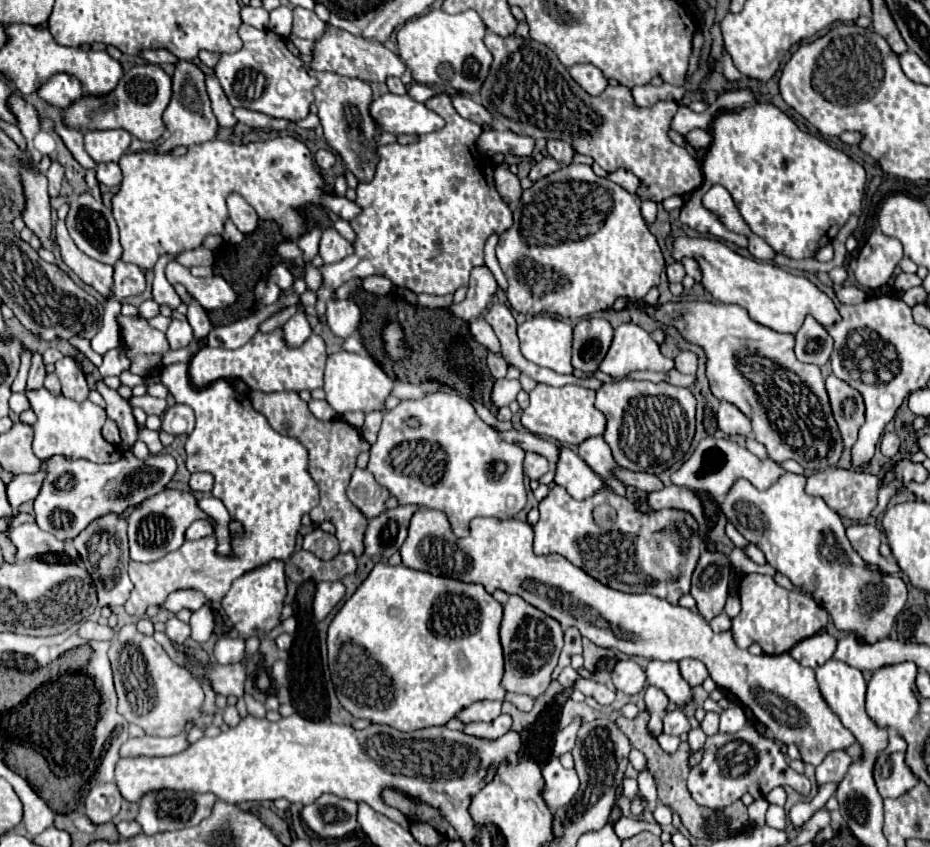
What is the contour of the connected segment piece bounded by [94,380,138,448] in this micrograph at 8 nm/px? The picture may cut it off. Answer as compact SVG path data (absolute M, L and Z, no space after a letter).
M96 380L94 384L96 384L96 390L106 400L108 418L112 418L118 424L118 428L120 428L120 436L122 436L120 448L132 446L136 442L136 438L138 438L138 428L136 428L136 420L134 420L130 404L114 388L108 388L104 384L104 380Z

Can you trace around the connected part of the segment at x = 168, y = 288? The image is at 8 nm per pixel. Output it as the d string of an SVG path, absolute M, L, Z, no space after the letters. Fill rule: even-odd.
M162 256L160 260L158 260L158 264L154 266L154 284L152 284L152 294L154 294L154 300L158 302L158 304L166 304L166 306L170 306L172 310L176 310L180 304L182 304L182 300L178 298L178 294L174 292L174 286L166 280L166 276L164 276L164 268L166 268L166 264L172 260L174 256Z

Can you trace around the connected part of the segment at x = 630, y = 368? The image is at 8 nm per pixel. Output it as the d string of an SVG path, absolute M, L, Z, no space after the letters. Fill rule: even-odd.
M622 324L614 330L612 346L606 358L600 362L600 372L620 380L636 370L656 370L665 367L665 372L674 368L674 360L658 357L659 345L654 338L636 324Z

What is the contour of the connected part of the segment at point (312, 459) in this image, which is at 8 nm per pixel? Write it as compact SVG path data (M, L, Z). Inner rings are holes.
M250 392L250 402L254 410L266 416L272 430L276 430L282 436L300 440L302 446L308 450L308 472L320 490L320 502L316 508L310 510L310 518L314 524L330 520L336 526L336 538L340 542L340 550L342 552L352 550L360 558L364 554L364 532L368 522L346 498L346 488L356 468L354 464L356 456L360 452L370 450L370 444L344 418L332 418L326 422L314 418L314 414L308 410L308 404L296 392L270 392L270 394Z

